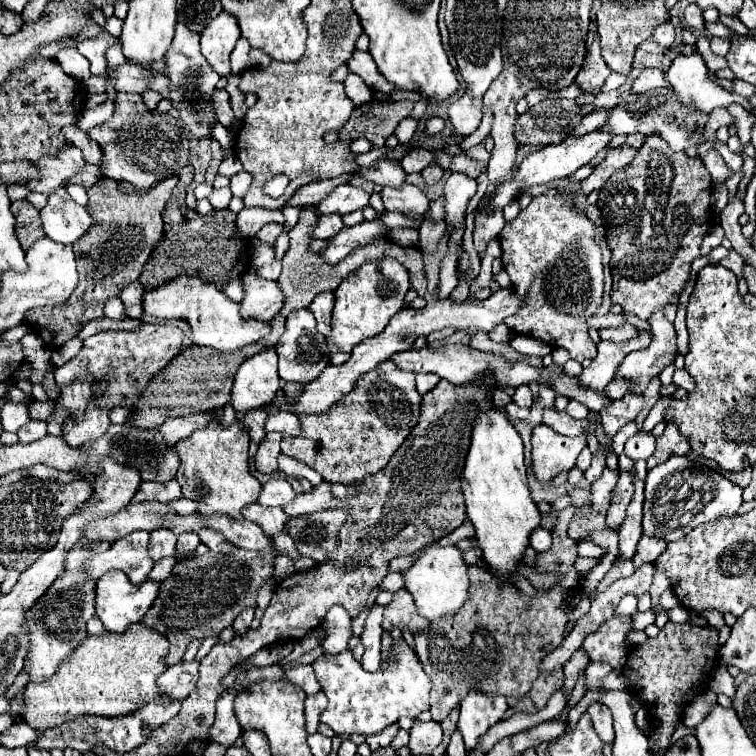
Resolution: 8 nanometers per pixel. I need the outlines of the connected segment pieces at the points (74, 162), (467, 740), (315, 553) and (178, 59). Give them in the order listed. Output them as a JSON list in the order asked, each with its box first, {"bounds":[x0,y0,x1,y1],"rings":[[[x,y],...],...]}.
[{"bounds":[26,145,86,195],"rings":[[[68,145],[58,155],[44,157],[44,159],[36,161],[36,165],[40,167],[42,177],[38,181],[28,181],[26,187],[30,191],[40,191],[44,195],[50,195],[58,187],[62,187],[66,183],[66,179],[70,179],[78,171],[82,171],[82,167],[86,165],[86,161],[84,161],[82,151],[78,151],[78,147]]]},{"bounds":[458,691,506,751],"rings":[[[470,691],[464,701],[460,703],[460,719],[458,719],[458,731],[464,737],[464,745],[468,751],[472,751],[478,745],[478,739],[498,721],[502,721],[506,713],[506,697],[502,695],[482,695],[476,691]]]},{"bounds":[288,509,348,563],"rings":[[[332,509],[332,511],[318,511],[310,515],[302,515],[298,519],[290,519],[288,533],[294,537],[298,551],[304,557],[322,563],[330,559],[336,551],[338,531],[342,523],[346,523],[348,511],[346,509]]]},{"bounds":[164,25,220,139],"rings":[[[176,25],[176,33],[172,39],[170,49],[166,51],[164,57],[168,65],[168,79],[170,79],[170,101],[180,113],[180,119],[188,125],[188,129],[200,139],[200,137],[210,137],[212,133],[212,123],[216,121],[214,107],[210,105],[210,93],[216,89],[216,83],[220,79],[218,73],[210,69],[206,59],[202,59],[200,53],[200,35],[190,31],[184,25]]]}]

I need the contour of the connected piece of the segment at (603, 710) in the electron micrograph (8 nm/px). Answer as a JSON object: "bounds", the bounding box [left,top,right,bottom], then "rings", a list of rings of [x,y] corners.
{"bounds":[586,701,614,743],"rings":[[[592,701],[586,709],[586,713],[592,717],[594,729],[598,733],[598,737],[604,743],[612,743],[614,741],[614,727],[612,727],[612,715],[610,709],[606,705],[602,705],[600,701]]]}

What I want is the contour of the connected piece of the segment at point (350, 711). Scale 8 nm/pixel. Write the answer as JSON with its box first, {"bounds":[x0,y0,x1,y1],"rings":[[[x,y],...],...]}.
{"bounds":[312,641,432,737],"rings":[[[400,641],[396,647],[392,647],[388,669],[378,669],[378,673],[364,671],[350,651],[330,657],[322,655],[312,663],[312,667],[324,695],[328,697],[328,707],[320,721],[330,725],[336,735],[362,733],[368,737],[380,733],[400,717],[416,719],[422,711],[428,711],[428,693],[432,685],[418,663],[416,653],[406,641]]]}

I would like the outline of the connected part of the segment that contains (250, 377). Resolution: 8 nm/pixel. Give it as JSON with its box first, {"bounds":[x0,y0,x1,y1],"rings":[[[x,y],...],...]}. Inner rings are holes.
{"bounds":[230,349,280,411],"rings":[[[266,349],[240,365],[230,401],[234,411],[252,411],[272,403],[280,383],[276,363],[276,351]]]}

